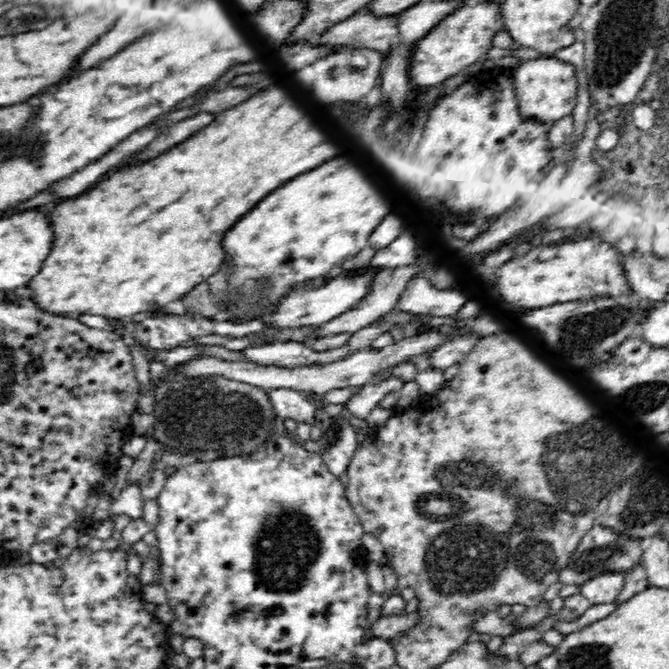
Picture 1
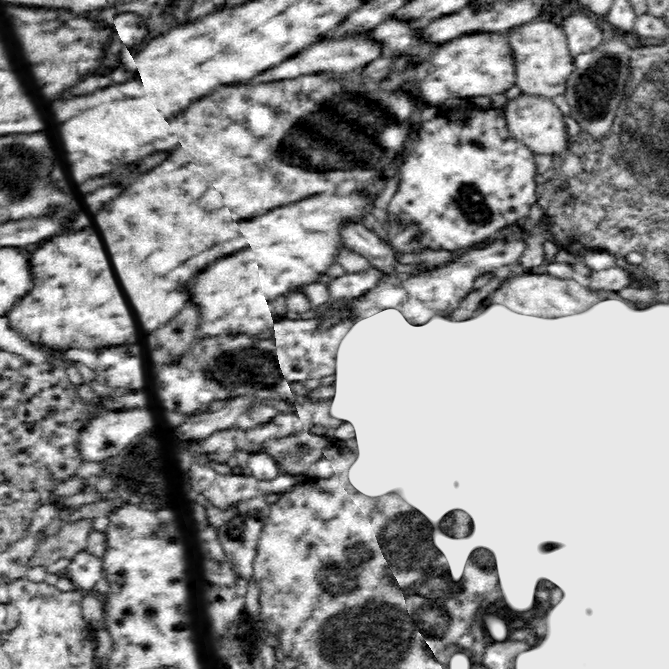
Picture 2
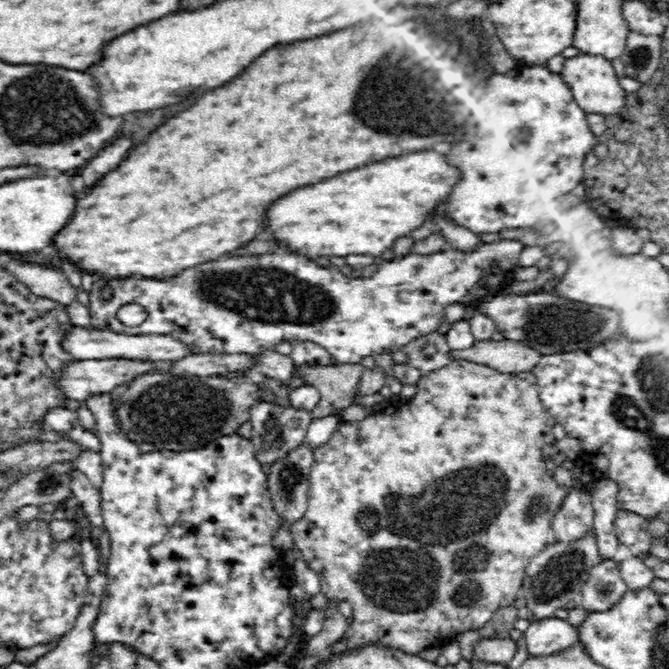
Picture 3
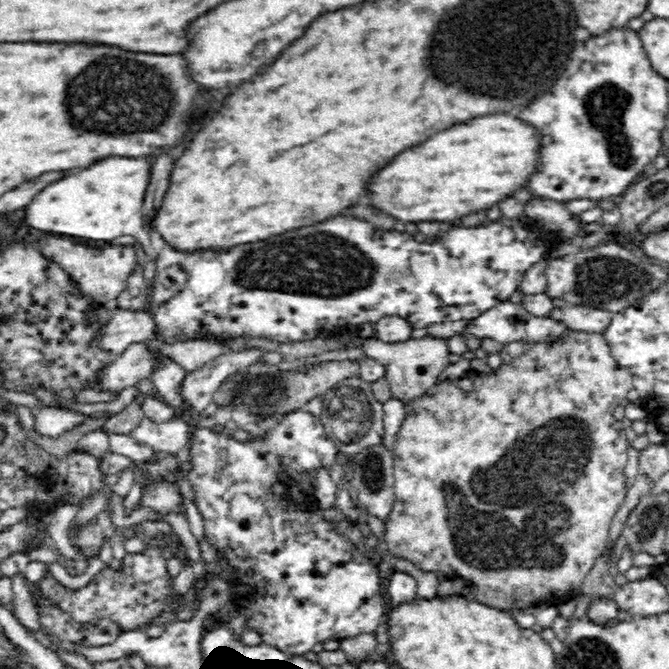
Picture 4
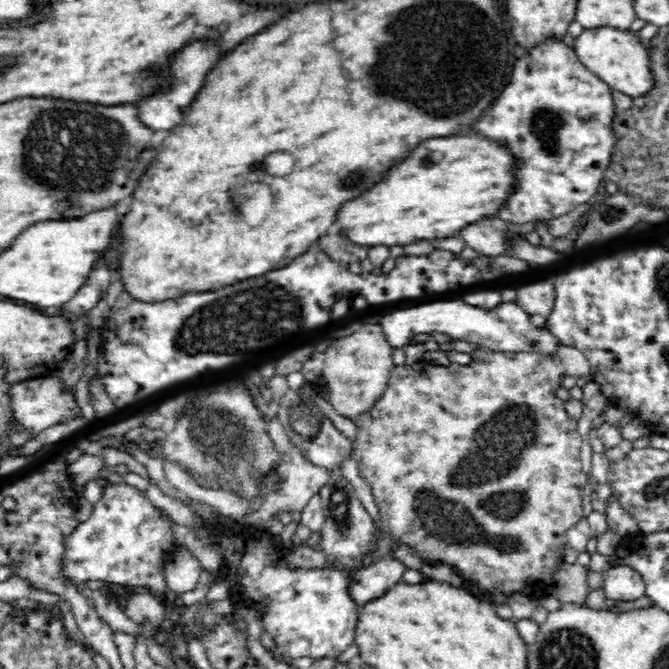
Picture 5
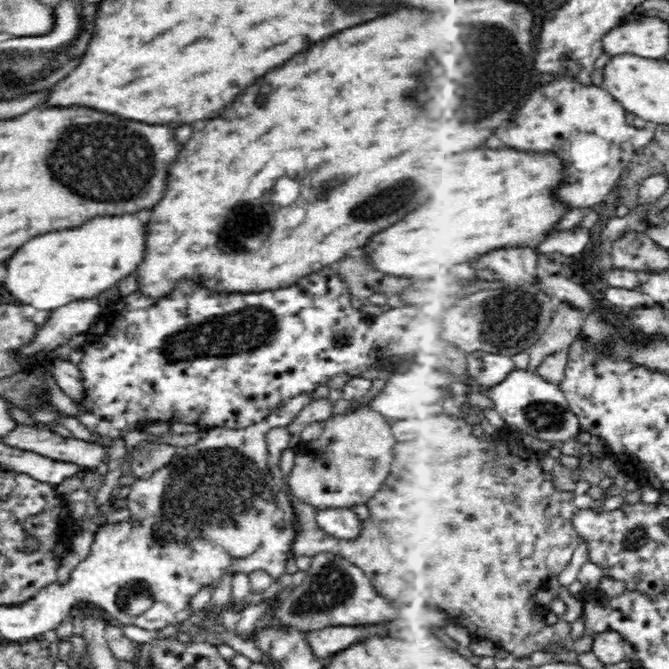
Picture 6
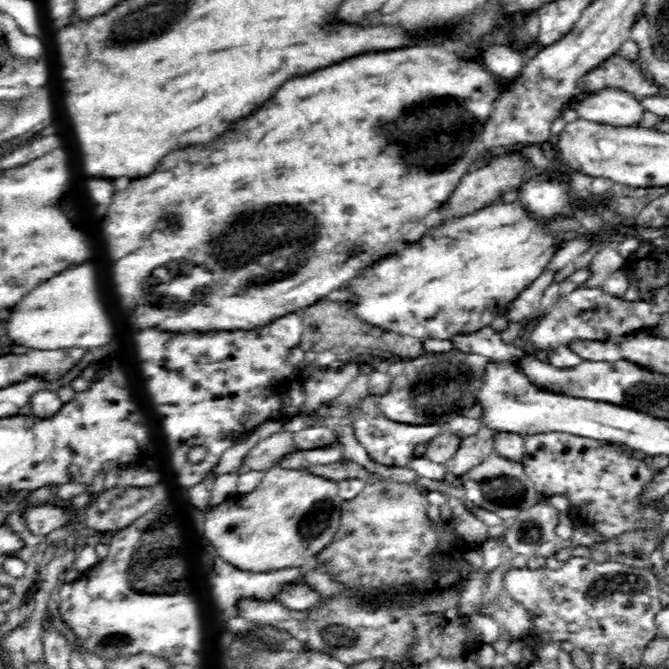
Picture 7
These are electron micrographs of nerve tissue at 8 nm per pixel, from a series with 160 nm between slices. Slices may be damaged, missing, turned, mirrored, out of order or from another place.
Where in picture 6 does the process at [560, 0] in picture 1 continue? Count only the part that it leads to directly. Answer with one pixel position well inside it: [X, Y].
[644, 37]

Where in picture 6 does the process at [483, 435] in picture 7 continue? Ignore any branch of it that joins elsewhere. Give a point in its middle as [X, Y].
[565, 324]

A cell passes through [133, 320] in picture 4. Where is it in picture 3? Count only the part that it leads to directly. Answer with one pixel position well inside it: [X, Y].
[84, 343]

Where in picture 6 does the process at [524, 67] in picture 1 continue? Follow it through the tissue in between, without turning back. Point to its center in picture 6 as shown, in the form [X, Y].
[649, 88]

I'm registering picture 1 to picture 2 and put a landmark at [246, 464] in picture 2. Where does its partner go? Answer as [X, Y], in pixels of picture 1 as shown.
[335, 400]

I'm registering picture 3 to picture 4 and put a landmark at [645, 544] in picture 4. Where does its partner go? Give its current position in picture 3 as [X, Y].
[559, 594]

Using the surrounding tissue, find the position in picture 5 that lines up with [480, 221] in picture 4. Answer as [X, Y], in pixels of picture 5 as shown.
[421, 240]

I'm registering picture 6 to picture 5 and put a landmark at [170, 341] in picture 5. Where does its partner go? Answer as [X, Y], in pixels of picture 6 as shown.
[158, 344]

